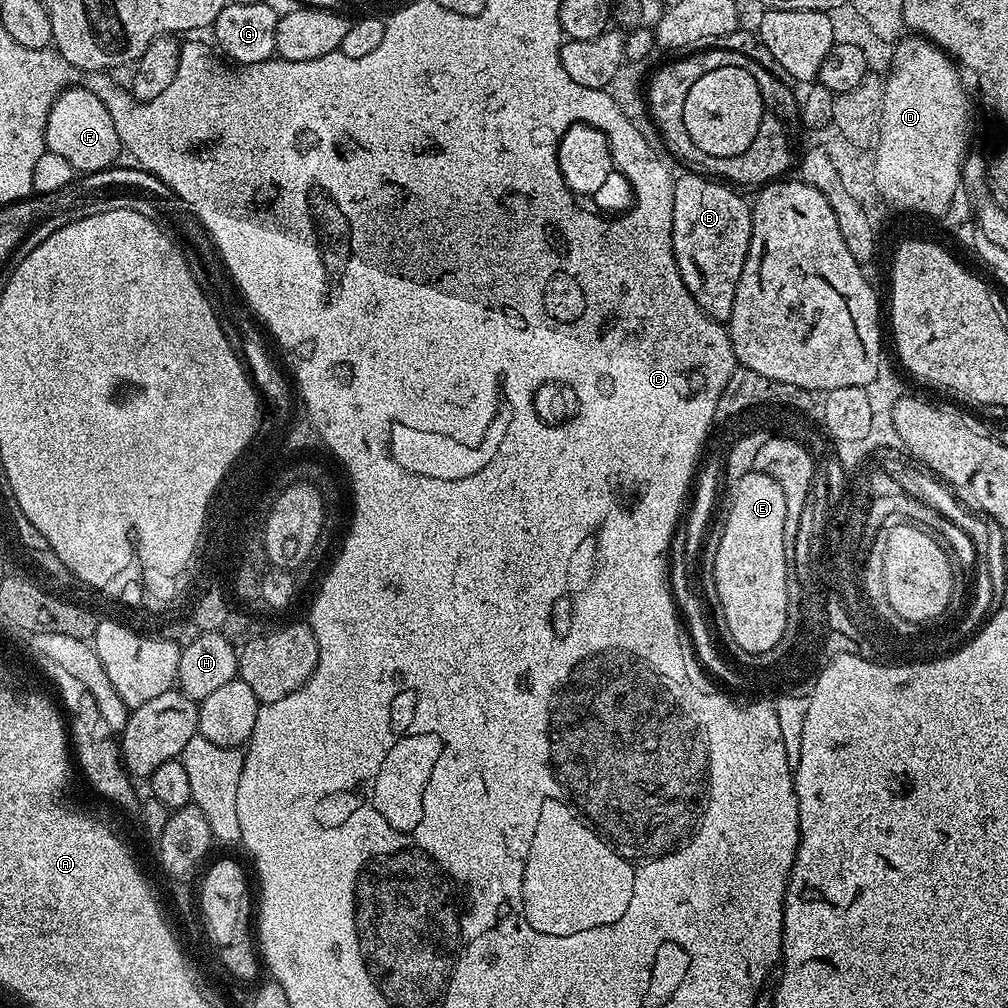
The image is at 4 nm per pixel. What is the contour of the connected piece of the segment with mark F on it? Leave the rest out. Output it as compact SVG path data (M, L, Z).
M83 86L65 88L50 106L44 126L44 146L47 151L66 158L77 174L101 172L104 168L113 167L119 161L116 159L122 156L122 145L118 130L114 130L110 110L106 110L98 94Z

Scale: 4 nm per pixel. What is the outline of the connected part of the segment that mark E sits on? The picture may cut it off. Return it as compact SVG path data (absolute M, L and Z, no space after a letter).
M755 471L732 484L730 510L720 528L720 541L713 560L713 578L730 635L750 654L762 655L766 650L776 648L786 635L790 582L786 578L782 526L786 526L786 501L778 482Z

